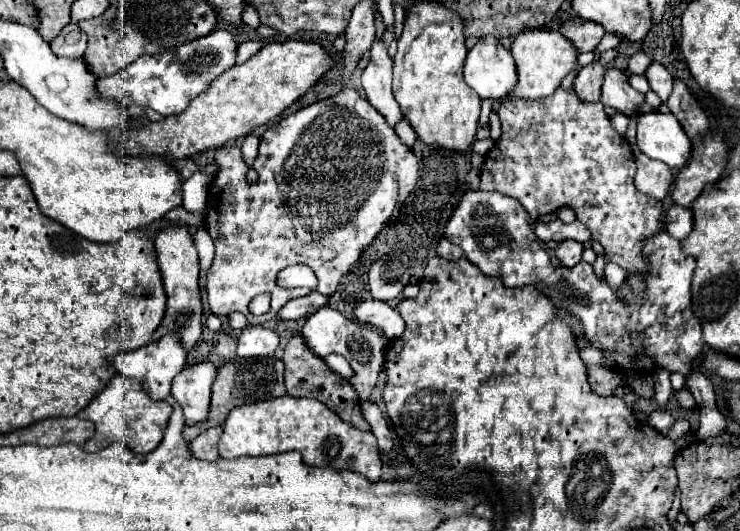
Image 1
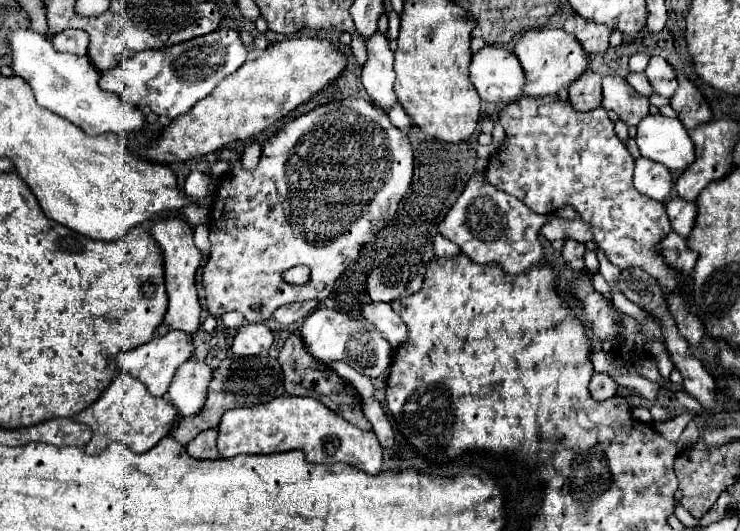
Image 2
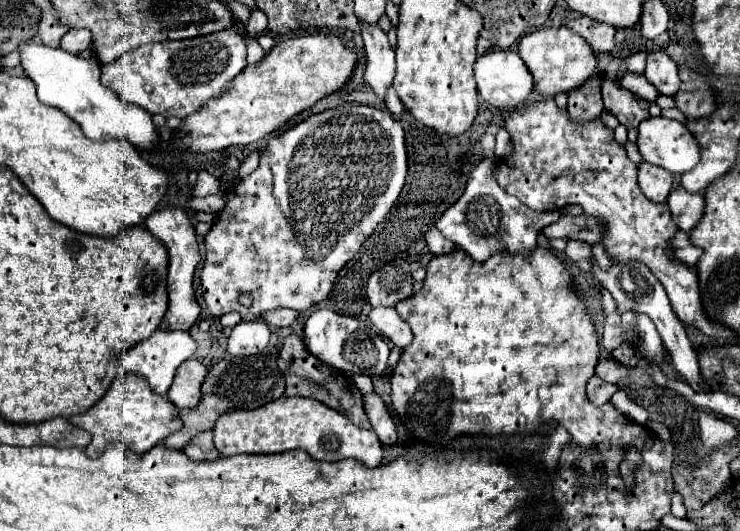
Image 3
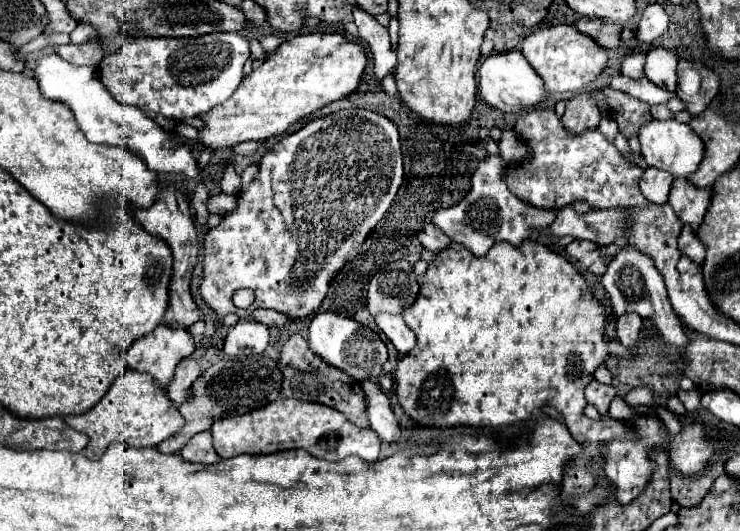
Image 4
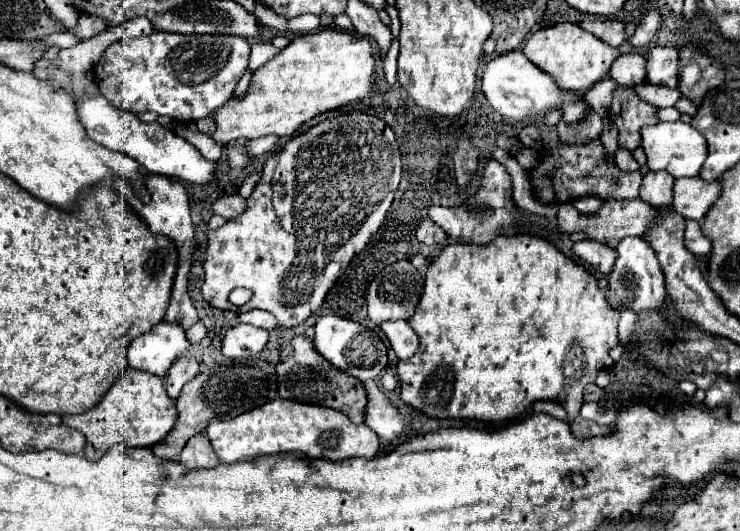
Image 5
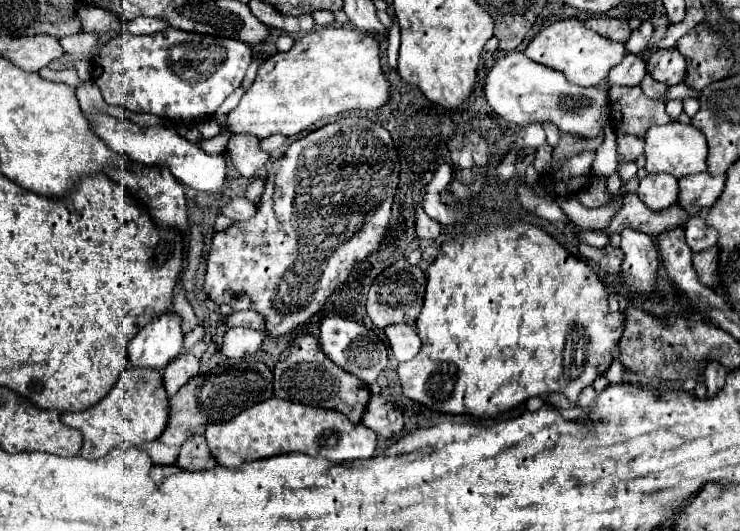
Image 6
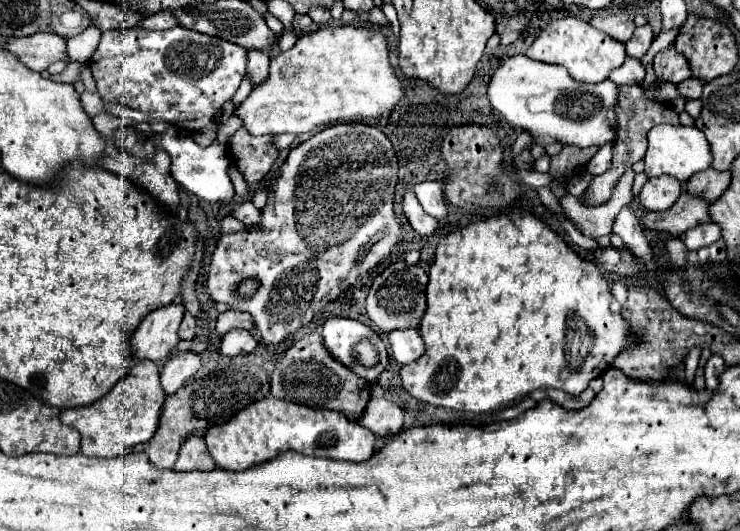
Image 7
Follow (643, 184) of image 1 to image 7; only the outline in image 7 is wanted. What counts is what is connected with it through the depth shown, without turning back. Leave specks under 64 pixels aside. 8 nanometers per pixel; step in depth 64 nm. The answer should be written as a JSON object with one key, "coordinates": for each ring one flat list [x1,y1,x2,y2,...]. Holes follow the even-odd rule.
{"coordinates":[[664,174,660,178,648,178,638,196,638,204,644,206,644,210,648,212,664,212,678,200,680,192,682,186,672,176]]}

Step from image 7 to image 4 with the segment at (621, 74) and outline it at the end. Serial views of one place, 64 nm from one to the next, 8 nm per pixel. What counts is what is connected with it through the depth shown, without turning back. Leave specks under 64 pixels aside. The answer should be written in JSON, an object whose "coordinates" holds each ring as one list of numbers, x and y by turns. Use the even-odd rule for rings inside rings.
{"coordinates":[[634,52,634,54,624,56,624,58,618,62,618,72,620,72,622,76,632,78,632,80,642,78,642,76,644,76,644,58,646,58,644,52]]}

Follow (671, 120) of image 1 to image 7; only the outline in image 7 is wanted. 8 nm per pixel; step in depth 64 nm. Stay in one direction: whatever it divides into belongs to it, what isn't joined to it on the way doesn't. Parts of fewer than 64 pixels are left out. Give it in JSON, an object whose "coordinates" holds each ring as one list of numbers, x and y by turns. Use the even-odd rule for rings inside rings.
{"coordinates":[[658,124,648,132,648,150,644,156,644,174,648,178,670,174,676,180,680,180,680,184,686,184,696,172,706,170,710,164,712,164,712,154,708,140,696,126]]}

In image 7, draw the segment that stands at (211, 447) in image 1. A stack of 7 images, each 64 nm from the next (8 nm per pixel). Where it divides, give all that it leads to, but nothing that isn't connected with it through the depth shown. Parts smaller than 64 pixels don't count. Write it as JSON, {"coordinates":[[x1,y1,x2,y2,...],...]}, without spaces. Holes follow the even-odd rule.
{"coordinates":[[190,436,182,448,180,448,180,458,174,464,176,472,188,472,188,470,214,470,216,464,206,448,206,442,202,436]]}

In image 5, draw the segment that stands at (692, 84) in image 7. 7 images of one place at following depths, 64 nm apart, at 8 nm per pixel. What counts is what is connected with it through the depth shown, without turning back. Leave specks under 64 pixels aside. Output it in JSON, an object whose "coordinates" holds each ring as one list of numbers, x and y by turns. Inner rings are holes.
{"coordinates":[[642,82,642,84,634,86,634,88,636,88,636,92,638,92,644,100,648,100,650,104,660,106,660,108,664,108,664,106,674,106,674,104,682,98,682,92,680,92,678,88,654,86,654,84,650,84,650,82]]}

